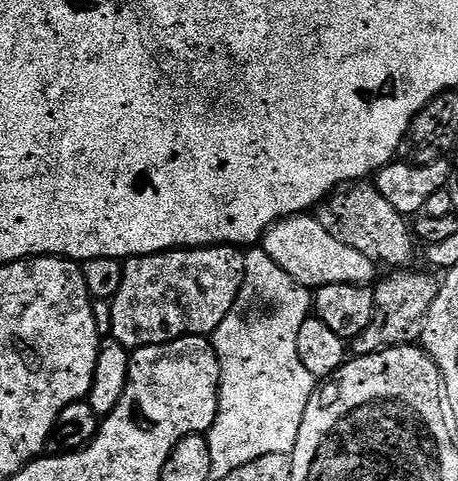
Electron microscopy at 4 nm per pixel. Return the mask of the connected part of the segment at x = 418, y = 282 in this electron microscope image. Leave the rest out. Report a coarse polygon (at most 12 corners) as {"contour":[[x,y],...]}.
{"contour":[[395,271],[380,278],[356,356],[423,338],[440,280]]}

